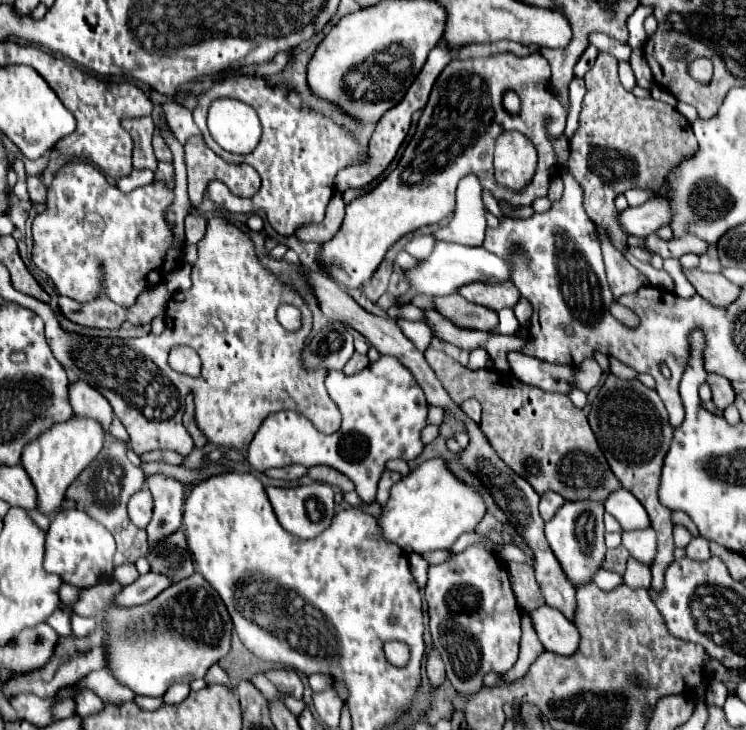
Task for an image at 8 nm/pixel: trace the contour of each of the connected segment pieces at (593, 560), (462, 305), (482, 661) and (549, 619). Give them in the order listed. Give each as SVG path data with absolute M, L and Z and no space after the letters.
M566 501L556 515L546 523L546 539L560 561L564 573L572 583L590 583L592 575L600 569L606 553L604 545L604 503L596 501Z
M456 293L446 295L446 297L434 297L432 307L442 317L446 317L448 321L452 321L456 327L462 327L462 329L488 331L498 325L496 311L484 305L468 303L466 299L462 299L462 295L456 295Z
M472 545L466 551L450 557L450 561L430 565L424 599L430 617L428 625L432 645L438 649L446 667L446 677L452 681L458 693L478 691L486 673L506 673L514 667L520 649L520 609L512 593L506 567L498 563L494 553L490 553L484 545Z
M538 607L536 611L532 611L532 619L538 639L546 651L552 651L562 657L570 657L576 653L580 643L578 629L574 623L564 619L564 615L560 615L554 607Z

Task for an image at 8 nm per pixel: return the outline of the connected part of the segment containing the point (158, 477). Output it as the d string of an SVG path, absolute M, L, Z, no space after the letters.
M162 473L148 475L146 483L154 497L154 513L148 523L148 541L158 543L162 537L168 537L172 531L182 525L182 503L184 503L184 485Z

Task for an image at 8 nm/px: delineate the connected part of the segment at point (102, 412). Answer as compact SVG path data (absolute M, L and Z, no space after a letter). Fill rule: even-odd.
M78 379L76 383L68 385L68 399L76 415L92 417L108 431L114 413L112 413L110 403L94 387Z

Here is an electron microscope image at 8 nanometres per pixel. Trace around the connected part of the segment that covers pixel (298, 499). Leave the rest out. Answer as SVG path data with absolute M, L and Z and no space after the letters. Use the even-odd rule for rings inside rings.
M312 483L312 485L306 485L306 487L294 487L294 489L266 487L266 495L272 503L272 509L278 517L278 523L288 533L292 533L300 539L314 539L330 527L330 521L334 517L334 491L332 491L330 485Z

